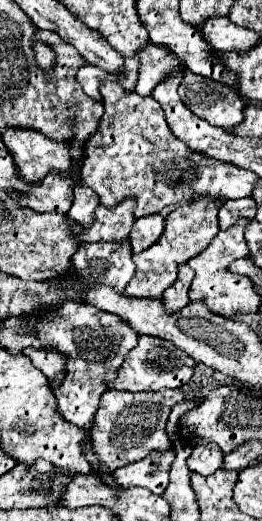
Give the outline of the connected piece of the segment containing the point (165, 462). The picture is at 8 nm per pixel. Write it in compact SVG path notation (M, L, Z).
M173 451L151 453L139 463L125 465L113 473L121 487L145 487L155 495L161 495L169 483L169 469L173 463Z

